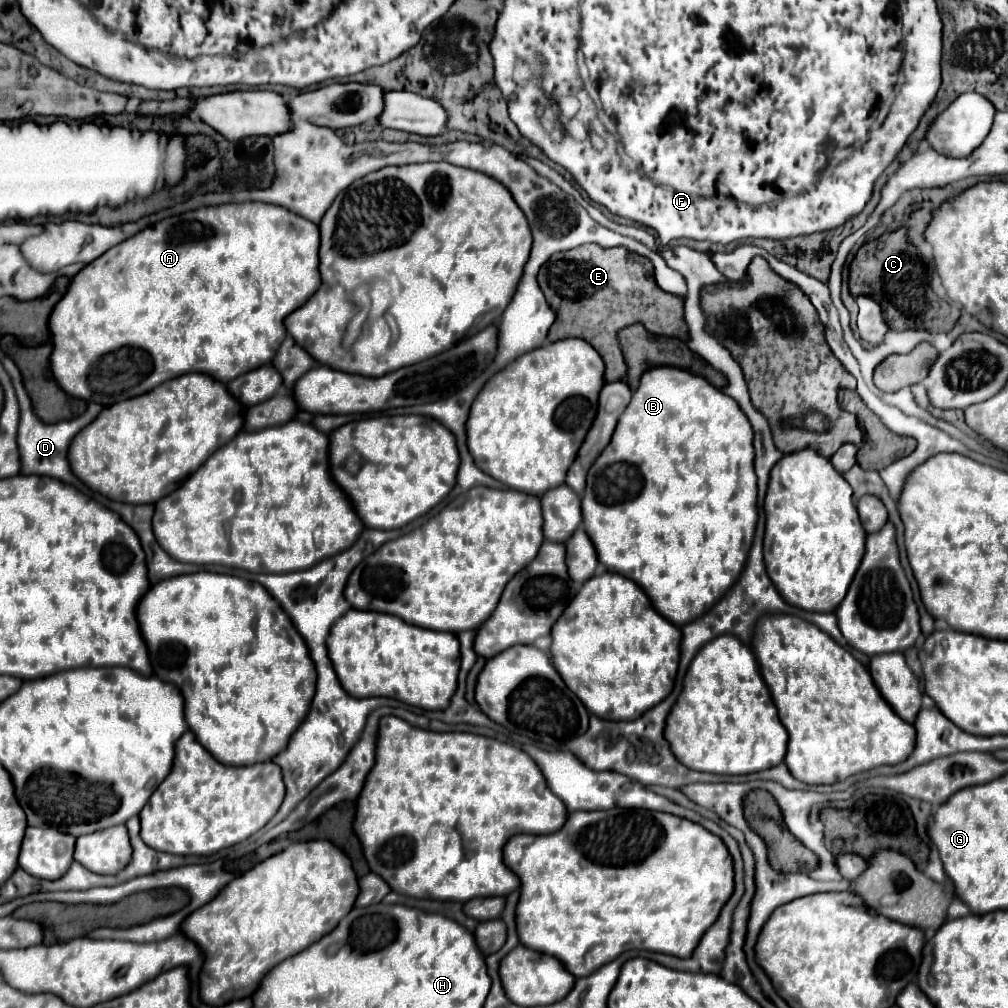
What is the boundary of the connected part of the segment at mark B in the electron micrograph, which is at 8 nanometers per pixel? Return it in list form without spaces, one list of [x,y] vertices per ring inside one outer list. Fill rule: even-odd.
[[[668,366],[652,368],[648,370],[642,380],[638,390],[632,396],[632,402],[626,406],[624,414],[620,416],[620,422],[616,426],[616,432],[610,440],[610,444],[604,448],[600,458],[594,462],[592,470],[588,472],[588,484],[584,490],[582,498],[582,516],[584,516],[584,528],[588,530],[588,536],[592,542],[596,542],[596,552],[600,554],[600,562],[610,570],[624,574],[626,578],[634,578],[634,582],[648,594],[652,606],[664,614],[672,624],[684,626],[702,614],[706,614],[724,594],[736,584],[740,574],[744,572],[754,532],[756,532],[756,522],[758,522],[758,484],[756,484],[756,472],[754,472],[754,434],[752,426],[746,418],[746,414],[740,410],[738,402],[730,396],[726,396],[722,390],[714,388],[710,382],[706,382],[700,376],[694,376],[688,370],[676,370]]]

